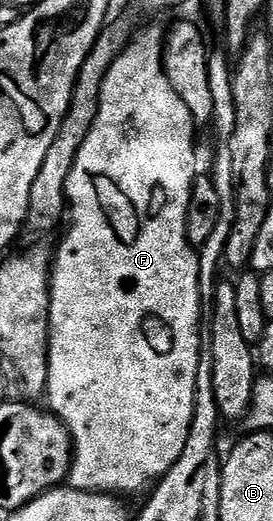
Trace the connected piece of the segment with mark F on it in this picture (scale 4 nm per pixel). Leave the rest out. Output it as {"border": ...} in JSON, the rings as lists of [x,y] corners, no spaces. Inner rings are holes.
{"border":[[[148,28],[140,37],[133,39],[128,47],[118,59],[110,66],[110,70],[104,76],[102,82],[102,94],[100,95],[100,109],[98,118],[86,134],[82,142],[82,150],[78,150],[78,158],[74,158],[74,166],[70,170],[68,179],[68,191],[66,193],[66,225],[68,224],[68,233],[64,236],[64,241],[54,252],[54,263],[50,273],[50,283],[52,286],[52,305],[48,311],[48,390],[46,393],[47,407],[60,419],[68,428],[68,433],[72,436],[72,447],[74,449],[74,459],[72,462],[72,471],[68,473],[67,483],[73,488],[81,488],[84,492],[107,492],[109,494],[125,494],[124,492],[140,492],[144,487],[155,485],[163,476],[166,475],[172,467],[182,458],[182,450],[186,450],[186,438],[190,438],[190,422],[194,418],[194,390],[196,389],[196,379],[198,378],[199,362],[199,328],[200,328],[200,309],[202,298],[200,298],[200,260],[197,249],[192,247],[186,234],[186,214],[190,210],[190,190],[192,182],[198,175],[196,169],[196,144],[192,141],[192,131],[194,125],[190,118],[190,110],[186,110],[186,102],[178,98],[176,91],[170,86],[170,78],[166,78],[164,73],[164,57],[162,49],[164,46],[165,33],[159,32],[156,28]]]}

